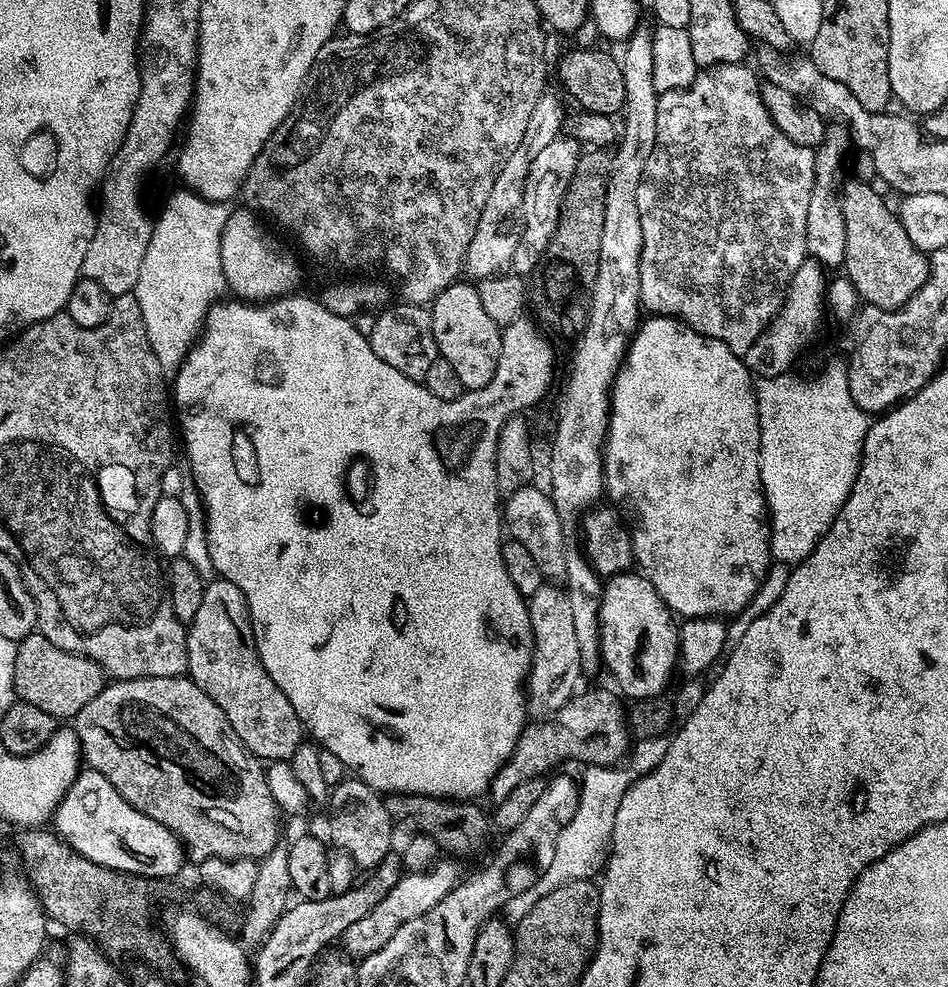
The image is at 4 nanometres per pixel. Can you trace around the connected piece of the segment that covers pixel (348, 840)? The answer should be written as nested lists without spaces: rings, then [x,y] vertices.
[[[345,778],[331,789],[326,801],[328,807],[328,836],[339,851],[350,854],[357,869],[373,870],[382,862],[388,852],[393,851],[392,831],[394,825],[384,805],[384,796],[376,792],[366,782],[355,778]]]

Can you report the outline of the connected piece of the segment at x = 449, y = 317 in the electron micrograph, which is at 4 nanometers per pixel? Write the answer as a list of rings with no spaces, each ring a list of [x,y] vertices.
[[[454,282],[437,294],[430,305],[434,342],[439,359],[450,362],[454,366],[454,374],[458,374],[465,389],[479,390],[494,378],[494,370],[498,370],[498,354],[500,353],[501,328],[486,314],[482,301],[478,299],[476,284],[460,284]]]

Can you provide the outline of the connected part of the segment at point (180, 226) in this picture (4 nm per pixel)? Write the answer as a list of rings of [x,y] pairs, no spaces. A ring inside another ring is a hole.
[[[183,186],[177,189],[169,194],[168,205],[161,210],[160,217],[155,217],[152,237],[146,246],[146,256],[142,258],[134,289],[138,310],[142,310],[142,322],[146,326],[146,338],[150,338],[150,346],[165,370],[175,370],[184,363],[188,349],[196,343],[208,319],[208,311],[226,292],[220,235],[230,215],[229,205],[218,200],[204,200]]]

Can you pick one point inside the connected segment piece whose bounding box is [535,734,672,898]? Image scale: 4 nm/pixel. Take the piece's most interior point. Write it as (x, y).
(582, 847)

